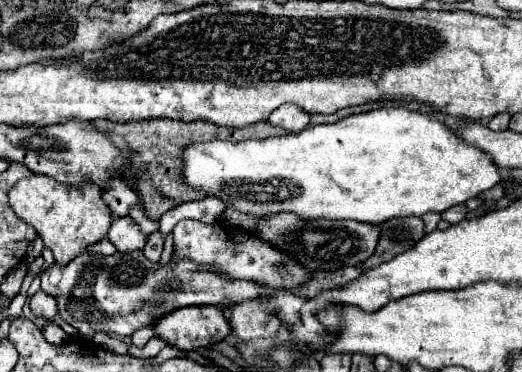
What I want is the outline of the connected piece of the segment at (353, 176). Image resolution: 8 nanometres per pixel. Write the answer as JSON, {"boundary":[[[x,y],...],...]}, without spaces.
{"boundary":[[[390,107],[390,109],[374,109],[368,113],[358,113],[350,115],[338,123],[332,125],[312,125],[306,127],[300,133],[290,133],[282,137],[268,137],[268,139],[252,139],[252,141],[240,141],[240,143],[230,143],[230,141],[212,141],[212,143],[192,143],[192,147],[184,147],[182,151],[182,161],[184,161],[184,183],[188,187],[196,187],[196,191],[204,191],[206,197],[218,197],[226,203],[226,207],[232,207],[240,213],[254,215],[254,217],[272,217],[276,213],[288,213],[292,211],[300,219],[354,219],[362,223],[384,223],[392,217],[422,217],[428,211],[442,213],[444,209],[452,205],[460,205],[478,193],[494,187],[500,181],[498,167],[492,163],[492,159],[482,153],[478,147],[462,143],[446,125],[436,121],[430,115],[422,115],[416,111],[408,111],[404,107]]]}

